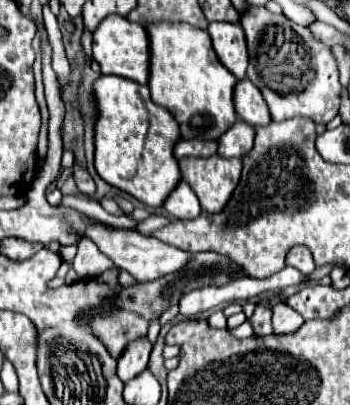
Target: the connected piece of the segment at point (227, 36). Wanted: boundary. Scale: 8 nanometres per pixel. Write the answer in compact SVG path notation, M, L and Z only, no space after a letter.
M210 22L208 32L212 36L212 44L218 60L236 78L244 78L248 66L248 50L244 44L244 30L240 28L240 24Z

